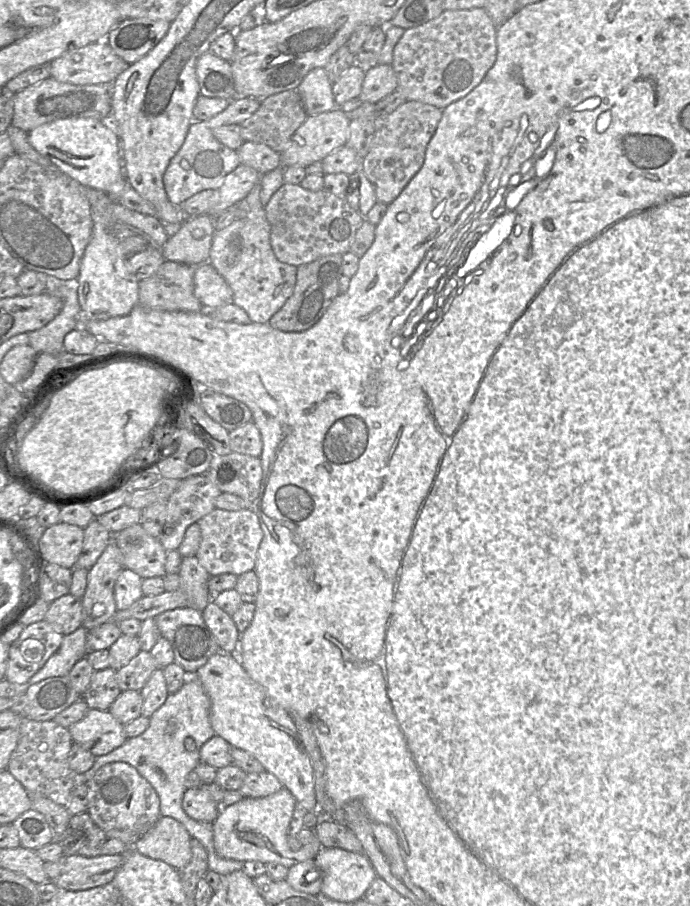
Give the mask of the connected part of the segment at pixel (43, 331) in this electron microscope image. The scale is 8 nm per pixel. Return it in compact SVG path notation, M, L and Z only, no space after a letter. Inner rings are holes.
M46 275L46 291L62 299L59 314L38 330L28 332L29 345L37 353L57 356L64 351L64 337L73 329L84 329L84 318L78 302L77 279L60 280Z

